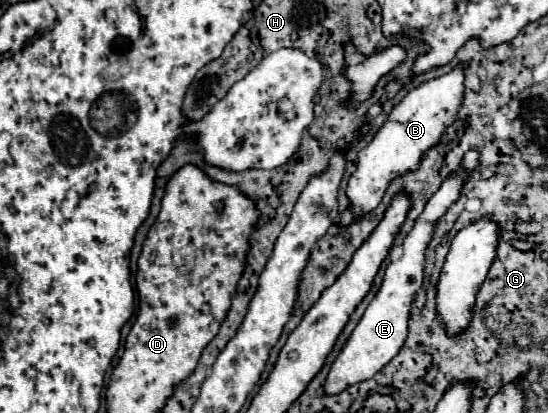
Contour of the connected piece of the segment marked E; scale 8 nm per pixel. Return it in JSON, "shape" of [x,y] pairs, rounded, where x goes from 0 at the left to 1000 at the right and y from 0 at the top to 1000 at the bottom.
{"shape":[[[858,363],[847,387],[843,387],[843,412],[825,421],[821,431],[810,436],[810,446],[803,450],[803,460],[781,484],[770,523],[759,533],[755,552],[748,557],[748,567],[741,571],[734,600],[737,600],[737,620],[726,634],[715,634],[704,649],[704,668],[701,683],[686,712],[686,722],[675,731],[675,741],[668,746],[661,775],[653,780],[650,799],[642,804],[639,823],[631,828],[631,838],[624,843],[624,852],[617,857],[613,877],[602,891],[599,920],[591,930],[591,949],[595,954],[617,954],[628,939],[672,920],[679,915],[690,896],[697,896],[734,843],[741,814],[745,814],[745,755],[748,755],[748,736],[755,726],[755,712],[763,707],[763,697],[770,692],[770,654],[774,654],[774,605],[788,576],[788,557],[796,533],[818,508],[818,499],[839,475],[839,455],[850,436],[850,416],[865,412],[872,402],[872,368]]]}

